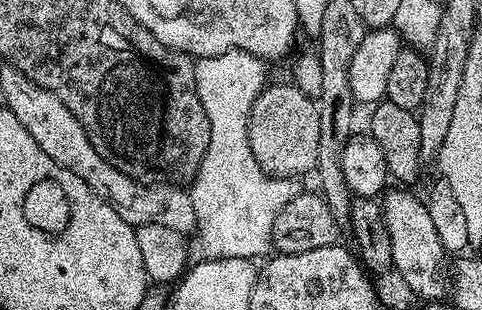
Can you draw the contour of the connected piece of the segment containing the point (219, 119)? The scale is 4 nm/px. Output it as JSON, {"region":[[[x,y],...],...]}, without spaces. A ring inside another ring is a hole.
{"region":[[[228,50],[219,56],[211,56],[210,58],[198,58],[194,61],[195,80],[197,81],[197,91],[199,92],[199,100],[203,104],[203,108],[207,112],[207,120],[211,124],[211,140],[207,144],[207,152],[203,156],[201,166],[197,170],[196,176],[193,178],[191,185],[188,187],[191,200],[195,204],[195,216],[197,217],[197,229],[191,238],[191,254],[194,259],[204,260],[207,258],[216,258],[224,256],[226,258],[247,258],[257,260],[260,254],[268,255],[273,244],[273,225],[275,224],[275,216],[279,216],[279,212],[283,212],[283,208],[287,204],[291,204],[291,200],[295,200],[295,196],[302,193],[303,186],[297,178],[274,178],[265,173],[265,169],[255,160],[255,156],[251,152],[251,144],[249,143],[249,117],[251,116],[251,108],[255,104],[255,100],[261,95],[261,91],[267,85],[267,66],[260,58],[256,58],[254,54],[248,54],[242,50]]]}

